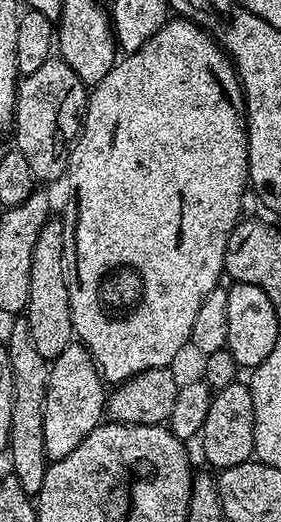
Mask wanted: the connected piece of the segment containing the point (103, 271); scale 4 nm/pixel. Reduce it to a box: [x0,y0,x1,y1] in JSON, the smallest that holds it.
[69,18,249,386]

